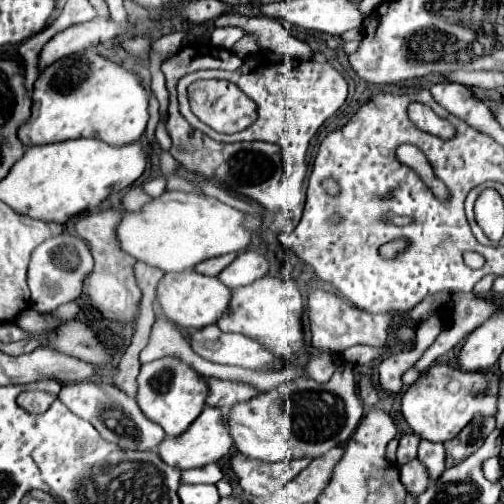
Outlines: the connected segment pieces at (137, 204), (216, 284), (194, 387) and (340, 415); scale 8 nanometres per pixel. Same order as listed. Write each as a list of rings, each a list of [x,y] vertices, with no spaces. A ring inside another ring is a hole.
[[[131,187],[131,189],[127,189],[127,191],[123,193],[121,205],[123,205],[123,209],[127,209],[127,211],[137,211],[137,209],[141,209],[149,199],[151,199],[151,197],[147,197],[147,195],[141,191],[141,187]]]
[[[193,269],[183,273],[167,273],[155,291],[155,299],[163,311],[163,315],[173,321],[181,329],[201,329],[205,325],[211,325],[223,315],[229,307],[231,289],[225,287],[217,277],[201,275]]]
[[[163,357],[151,361],[149,365],[141,365],[141,371],[137,375],[137,405],[143,409],[145,417],[163,427],[167,437],[181,435],[199,417],[205,407],[205,397],[205,383],[199,381],[199,373],[187,363],[175,357]]]
[[[341,365],[335,371],[335,375],[331,377],[331,381],[325,385],[321,385],[313,379],[293,379],[273,391],[257,395],[251,401],[235,405],[227,413],[225,425],[229,425],[229,433],[233,437],[235,449],[245,453],[247,457],[275,463],[275,461],[287,461],[287,459],[299,459],[299,457],[315,459],[315,457],[325,455],[329,449],[343,445],[351,437],[351,433],[359,425],[361,417],[363,417],[363,403],[355,391],[353,371],[349,365]]]

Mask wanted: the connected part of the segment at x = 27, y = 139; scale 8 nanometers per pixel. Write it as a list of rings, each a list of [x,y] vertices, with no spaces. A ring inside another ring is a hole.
[[[83,51],[49,65],[39,75],[33,85],[29,121],[17,129],[17,137],[21,137],[25,147],[79,137],[97,137],[109,145],[127,145],[143,135],[149,121],[147,105],[147,91],[133,71],[95,51]]]

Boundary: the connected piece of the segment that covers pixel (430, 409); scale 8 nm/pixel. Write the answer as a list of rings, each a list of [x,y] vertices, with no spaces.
[[[431,365],[421,377],[405,391],[401,411],[411,427],[421,439],[433,443],[445,443],[473,419],[473,415],[495,415],[497,409],[497,389],[499,377],[493,371],[481,373],[461,373],[451,365]]]

